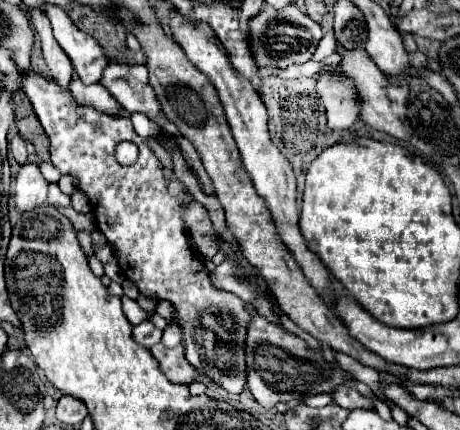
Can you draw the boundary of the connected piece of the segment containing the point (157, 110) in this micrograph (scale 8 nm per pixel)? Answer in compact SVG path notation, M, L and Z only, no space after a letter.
M112 62L112 64L108 64L108 68L106 68L104 72L106 72L106 74L102 76L100 84L104 84L104 86L110 90L110 94L116 96L116 100L118 100L128 112L140 112L140 114L148 116L148 118L150 118L152 122L156 122L168 136L172 136L172 138L176 140L176 144L182 148L184 158L188 160L190 168L198 174L198 180L200 180L202 190L204 190L206 194L214 194L212 182L210 182L210 178L208 178L208 174L206 174L206 170L204 170L204 166L202 166L202 160L200 160L196 148L192 148L192 142L186 140L186 138L180 134L180 130L166 118L166 114L162 114L162 108L158 106L158 98L154 98L154 90L152 90L152 86L148 84L148 70L146 70L146 66L144 66L144 64L132 64L132 66L130 66L130 64L114 64L114 62Z

